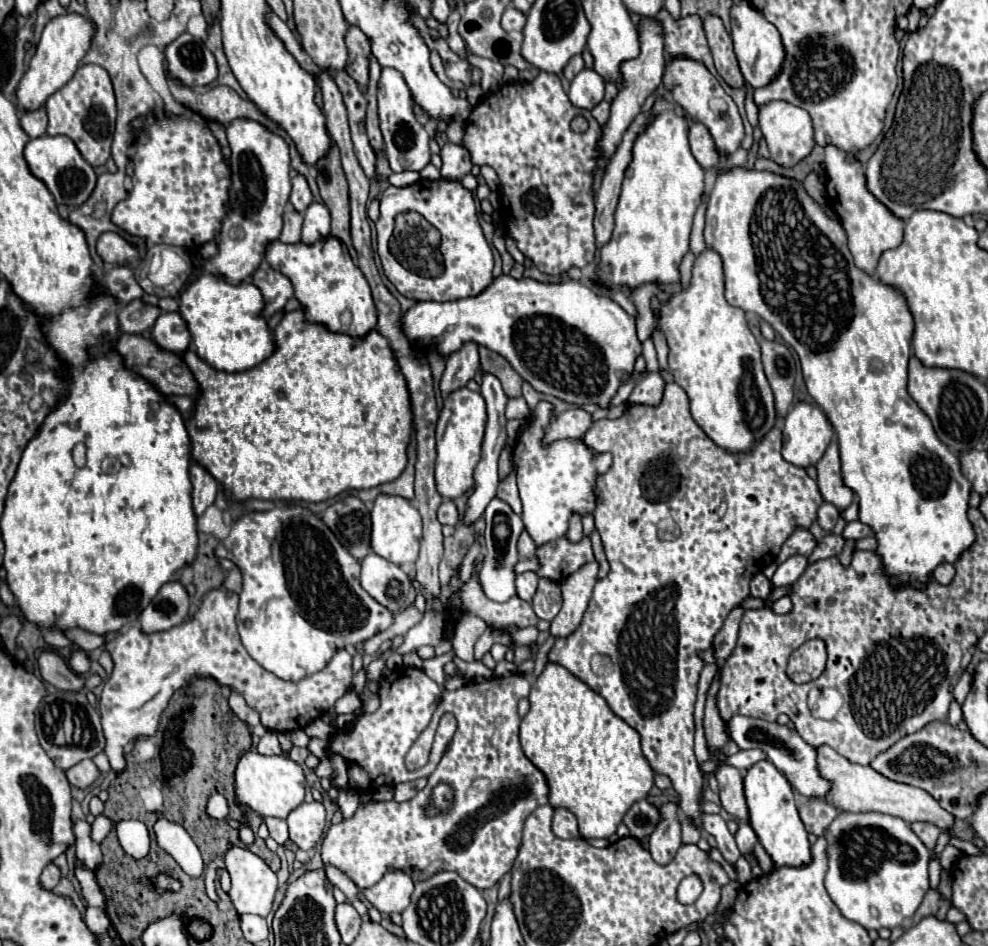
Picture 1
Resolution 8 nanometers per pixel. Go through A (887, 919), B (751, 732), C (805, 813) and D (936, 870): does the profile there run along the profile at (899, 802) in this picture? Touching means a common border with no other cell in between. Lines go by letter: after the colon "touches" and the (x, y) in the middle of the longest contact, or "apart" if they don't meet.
A: touches (875, 811)
B: touches (821, 775)
C: touches (830, 803)
D: apart

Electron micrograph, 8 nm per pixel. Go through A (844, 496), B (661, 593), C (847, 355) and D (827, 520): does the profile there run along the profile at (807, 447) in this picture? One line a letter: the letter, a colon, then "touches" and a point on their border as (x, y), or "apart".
A: touches (825, 450)
B: touches (782, 455)
C: touches (826, 417)
D: apart

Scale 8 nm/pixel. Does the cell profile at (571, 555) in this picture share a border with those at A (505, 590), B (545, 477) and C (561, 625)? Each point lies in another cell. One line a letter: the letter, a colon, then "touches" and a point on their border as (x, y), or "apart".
A: touches (517, 544)
B: touches (545, 542)
C: touches (576, 570)

